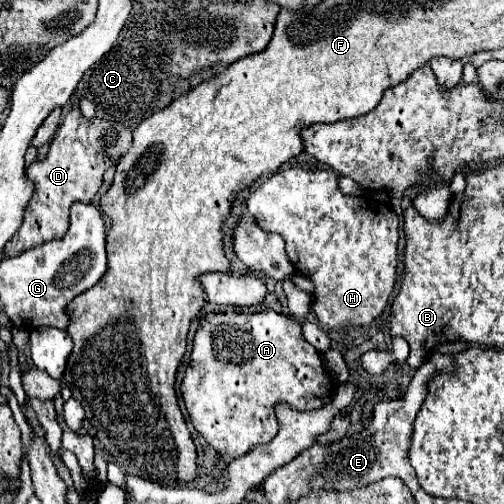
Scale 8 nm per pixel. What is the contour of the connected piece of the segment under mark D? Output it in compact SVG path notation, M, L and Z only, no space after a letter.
M78 106L72 108L64 116L64 122L60 124L50 144L48 156L28 166L28 178L36 182L36 192L26 208L22 228L14 234L14 238L4 248L6 256L18 256L24 250L36 248L54 238L62 238L70 226L68 214L72 202L76 200L90 202L100 190L104 170L116 164L118 156L122 156L130 148L130 144L132 144L132 128L106 118L86 120Z

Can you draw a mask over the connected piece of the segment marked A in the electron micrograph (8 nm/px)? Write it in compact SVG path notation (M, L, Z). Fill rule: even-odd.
M272 310L258 314L244 312L216 312L206 314L194 336L194 346L190 352L190 368L186 368L182 378L182 398L190 420L198 434L218 450L226 462L244 456L256 444L270 442L278 432L278 420L274 406L278 402L288 402L296 410L316 410L332 400L336 392L336 380L324 366L320 352L308 344L302 336L300 324Z

